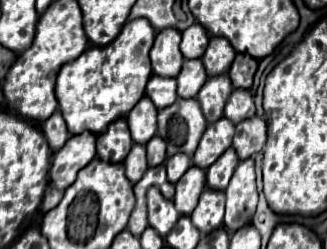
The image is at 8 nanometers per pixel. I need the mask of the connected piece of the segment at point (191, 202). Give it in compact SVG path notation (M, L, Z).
M192 165L190 171L186 171L186 175L182 175L182 179L176 183L174 205L178 207L178 213L190 215L196 209L204 189L206 189L206 171Z

